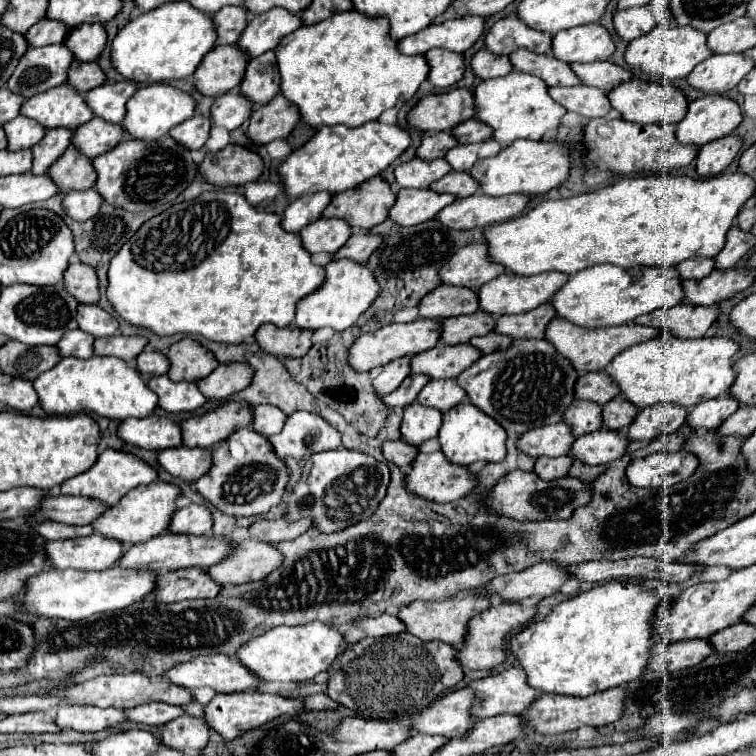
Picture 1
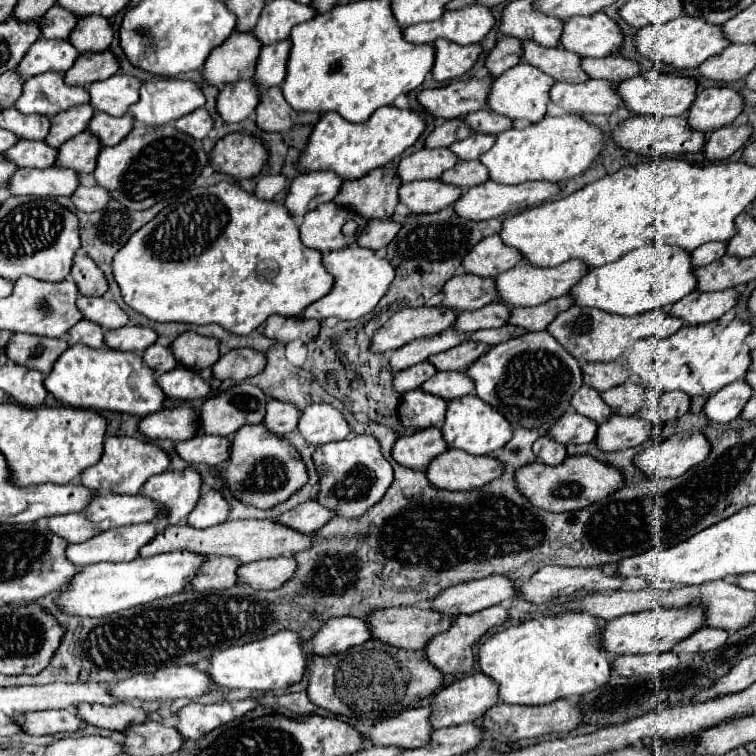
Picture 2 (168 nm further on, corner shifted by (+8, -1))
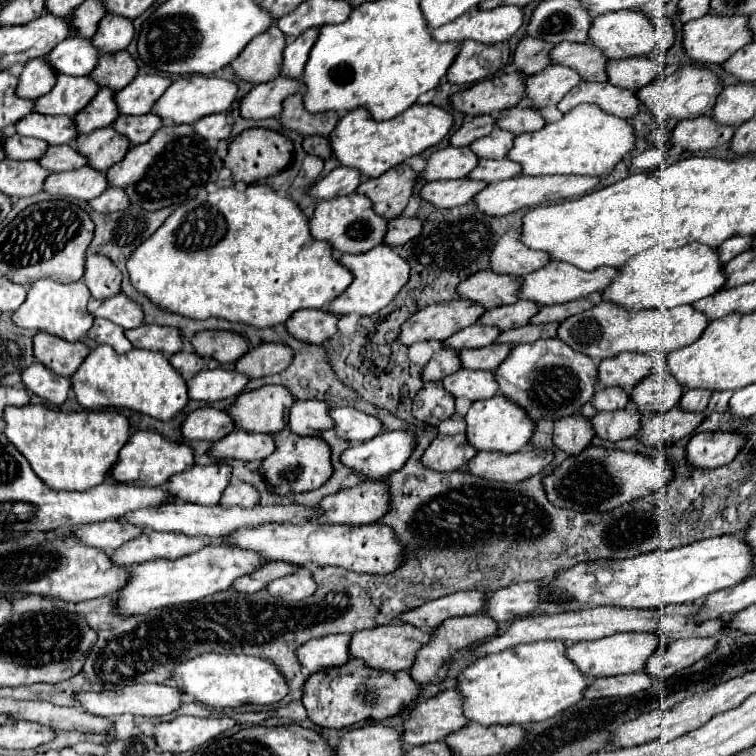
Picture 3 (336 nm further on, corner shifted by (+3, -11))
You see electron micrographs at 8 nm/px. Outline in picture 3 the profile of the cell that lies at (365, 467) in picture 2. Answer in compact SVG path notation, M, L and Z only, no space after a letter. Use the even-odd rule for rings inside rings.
M409 430L381 432L375 438L353 444L341 456L341 462L353 468L363 478L381 480L391 472L403 468L413 450L417 448L417 436Z

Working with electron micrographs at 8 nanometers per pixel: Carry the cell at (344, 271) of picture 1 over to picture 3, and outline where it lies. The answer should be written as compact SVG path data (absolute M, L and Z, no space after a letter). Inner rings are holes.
M379 244L363 254L343 254L341 264L353 272L353 282L349 284L349 288L343 294L339 294L327 306L327 310L335 312L335 314L357 312L361 316L371 316L371 314L383 310L409 280L407 260L399 252L395 252L395 248L389 244Z

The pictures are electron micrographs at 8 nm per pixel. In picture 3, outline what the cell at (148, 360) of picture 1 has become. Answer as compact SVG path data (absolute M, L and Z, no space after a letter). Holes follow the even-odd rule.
M177 352L171 356L171 364L175 366L175 370L183 374L185 380L189 380L191 376L195 376L205 368L205 358L195 352Z

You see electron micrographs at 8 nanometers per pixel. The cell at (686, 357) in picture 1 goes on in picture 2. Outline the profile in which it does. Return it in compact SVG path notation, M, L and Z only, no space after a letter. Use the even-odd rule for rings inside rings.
M732 320L722 332L714 334L718 322L706 322L698 326L682 326L676 334L664 340L644 338L636 340L630 348L630 354L620 358L620 364L630 370L630 384L640 384L644 388L654 388L658 392L682 390L688 396L712 394L722 390L726 384L732 384L744 378L750 366L750 348L746 336L752 326L742 320Z

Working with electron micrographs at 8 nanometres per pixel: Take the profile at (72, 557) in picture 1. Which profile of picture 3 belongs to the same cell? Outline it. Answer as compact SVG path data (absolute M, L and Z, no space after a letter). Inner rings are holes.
M143 532L111 554L115 564L141 564L157 558L179 558L209 546L209 536L179 536L177 532Z

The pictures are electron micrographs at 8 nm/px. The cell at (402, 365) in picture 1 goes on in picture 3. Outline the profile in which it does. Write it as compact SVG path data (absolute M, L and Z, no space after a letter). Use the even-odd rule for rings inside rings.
M471 324L459 332L455 332L449 340L445 340L443 344L445 346L451 346L451 348L459 348L459 350L465 350L465 348L483 348L483 346L489 346L497 340L501 332L495 328L495 326L483 326L483 324Z

